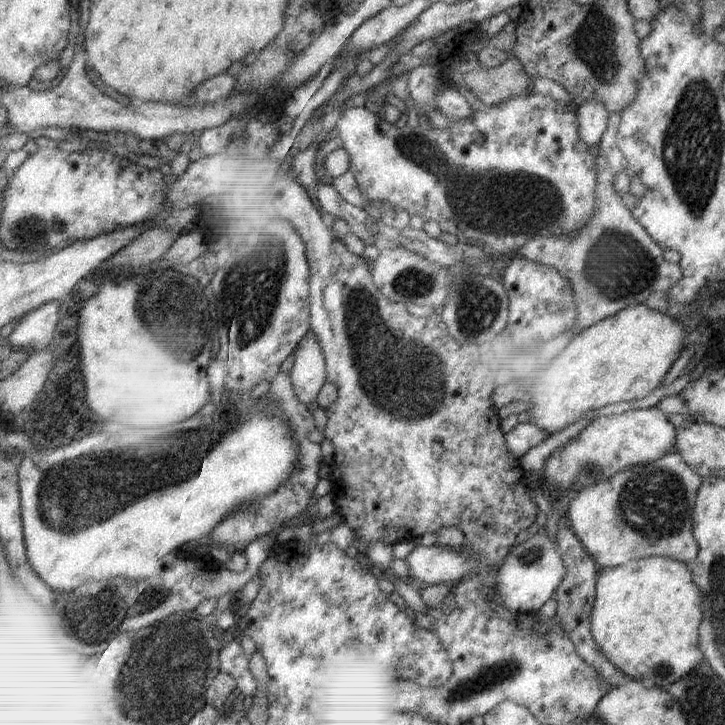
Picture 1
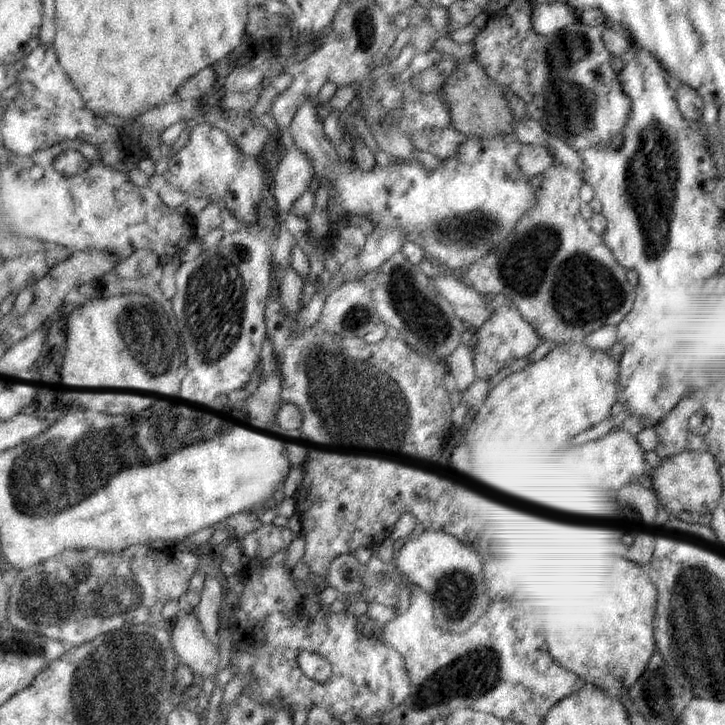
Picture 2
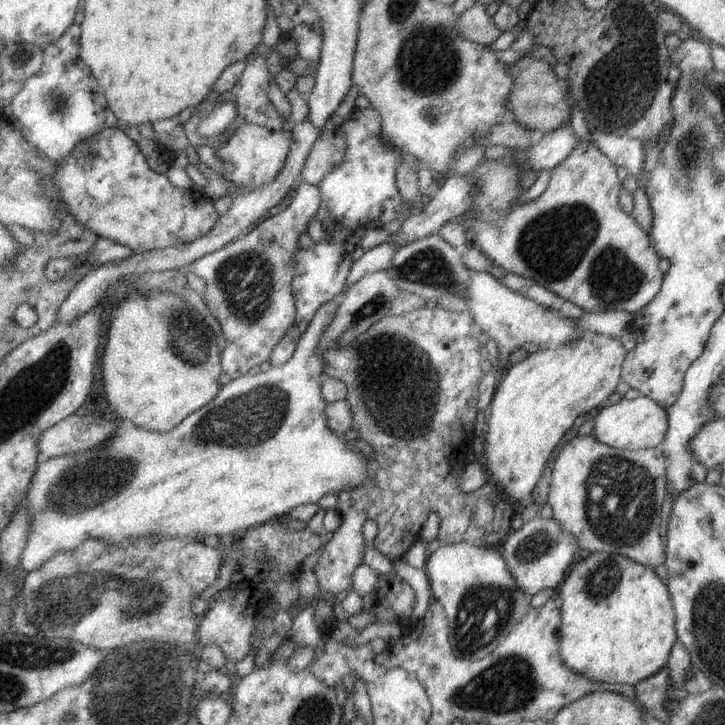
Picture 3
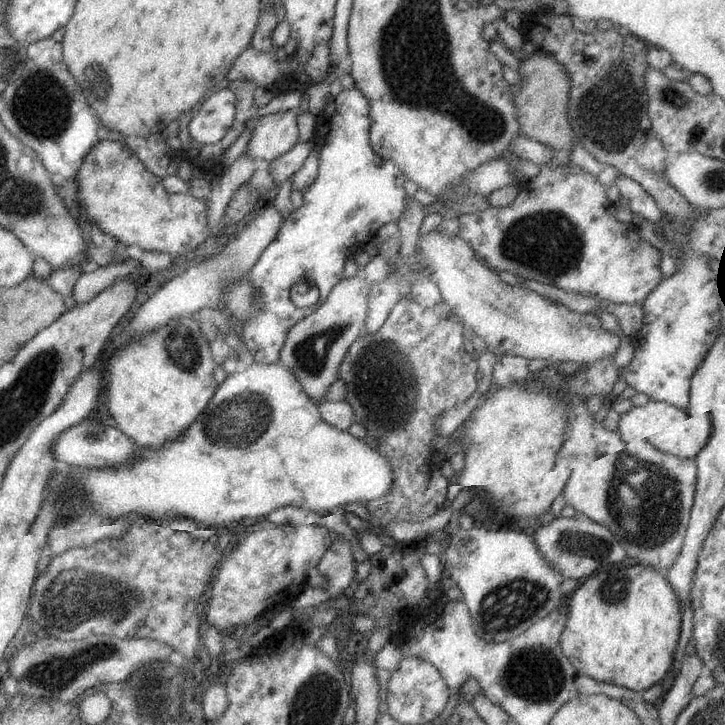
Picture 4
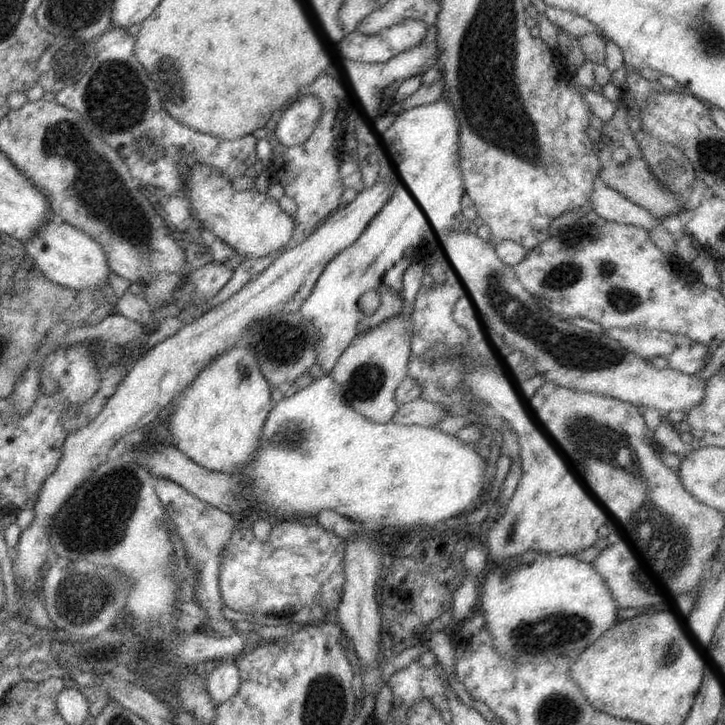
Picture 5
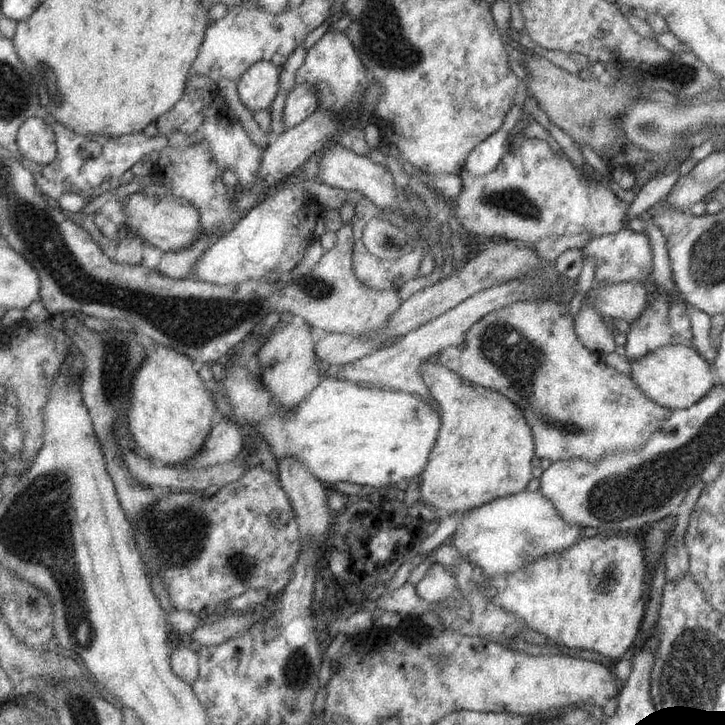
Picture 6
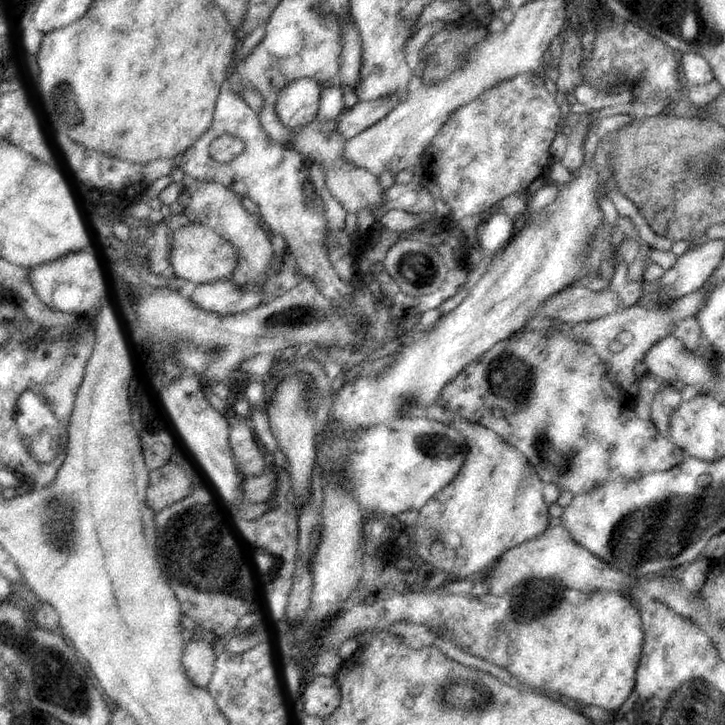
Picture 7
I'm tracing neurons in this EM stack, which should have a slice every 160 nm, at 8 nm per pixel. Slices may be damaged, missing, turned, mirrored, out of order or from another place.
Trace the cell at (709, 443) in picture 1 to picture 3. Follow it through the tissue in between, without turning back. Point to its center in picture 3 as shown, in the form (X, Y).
(724, 441)

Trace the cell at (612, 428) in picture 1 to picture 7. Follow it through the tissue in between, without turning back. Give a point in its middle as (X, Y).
(703, 428)

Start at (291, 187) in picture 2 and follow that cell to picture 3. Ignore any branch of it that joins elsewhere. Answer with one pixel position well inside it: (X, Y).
(328, 153)

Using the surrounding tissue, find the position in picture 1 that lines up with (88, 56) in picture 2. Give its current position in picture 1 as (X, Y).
(117, 56)

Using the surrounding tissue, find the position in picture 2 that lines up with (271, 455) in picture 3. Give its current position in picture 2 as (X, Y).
(238, 451)

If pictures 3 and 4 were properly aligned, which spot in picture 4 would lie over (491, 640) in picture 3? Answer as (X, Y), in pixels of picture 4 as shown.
(512, 626)

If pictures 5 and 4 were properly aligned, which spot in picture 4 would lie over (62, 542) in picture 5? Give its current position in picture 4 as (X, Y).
(39, 547)

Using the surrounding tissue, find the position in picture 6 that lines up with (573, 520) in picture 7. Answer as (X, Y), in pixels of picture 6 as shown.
(563, 474)

